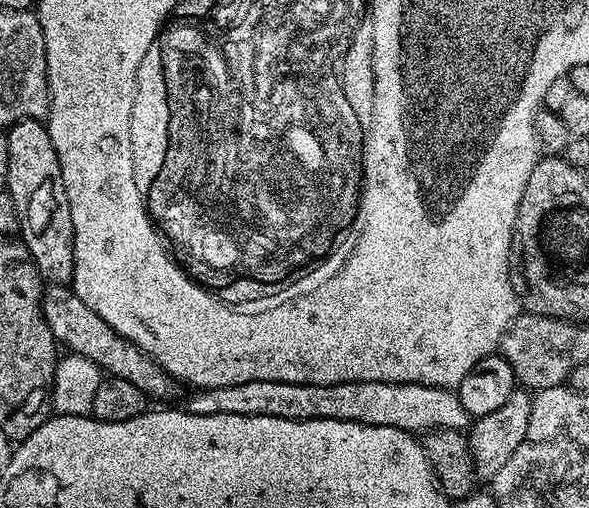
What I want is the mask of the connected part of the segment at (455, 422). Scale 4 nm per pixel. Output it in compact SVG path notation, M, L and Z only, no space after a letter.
M249 380L245 384L208 386L196 389L185 402L193 416L273 416L289 420L341 420L359 422L363 426L392 426L408 432L437 430L462 431L469 415L455 390L421 384L389 384L388 382L346 382L332 386L289 384L277 380Z

